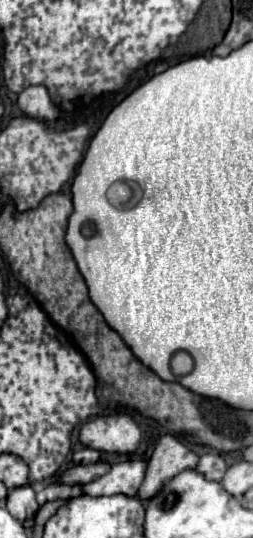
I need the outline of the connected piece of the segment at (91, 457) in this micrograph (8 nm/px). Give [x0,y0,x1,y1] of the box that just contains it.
[74,448,102,464]

